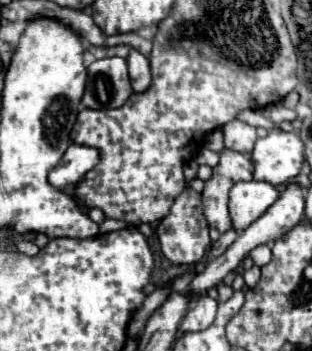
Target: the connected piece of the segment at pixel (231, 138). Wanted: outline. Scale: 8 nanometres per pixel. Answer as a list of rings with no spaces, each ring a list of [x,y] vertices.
[[[238,119],[226,123],[222,127],[222,131],[224,131],[224,145],[228,149],[240,151],[240,153],[250,153],[254,149],[256,139],[258,139],[256,127],[248,125],[248,123],[242,123]]]

